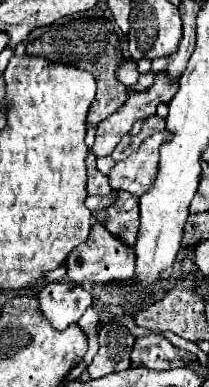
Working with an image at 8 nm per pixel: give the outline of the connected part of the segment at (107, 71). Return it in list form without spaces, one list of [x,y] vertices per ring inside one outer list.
[[[82,17],[82,19],[72,19],[62,25],[52,27],[46,31],[42,37],[30,41],[26,45],[26,53],[30,55],[42,55],[52,63],[64,63],[72,65],[84,71],[90,71],[98,83],[96,99],[90,105],[88,117],[86,117],[86,127],[96,127],[100,121],[104,121],[108,115],[116,113],[126,101],[128,101],[128,89],[116,79],[116,71],[120,65],[126,61],[124,51],[122,51],[124,37],[120,37],[116,31],[110,31],[110,19],[106,17]]]

